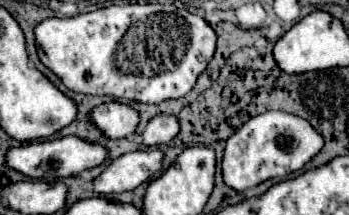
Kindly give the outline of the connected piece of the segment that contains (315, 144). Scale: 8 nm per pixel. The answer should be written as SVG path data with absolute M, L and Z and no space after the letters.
M265 112L245 122L225 146L223 152L223 180L237 192L253 188L271 178L285 178L301 170L319 150L323 148L323 138L313 130L313 126L287 112Z

